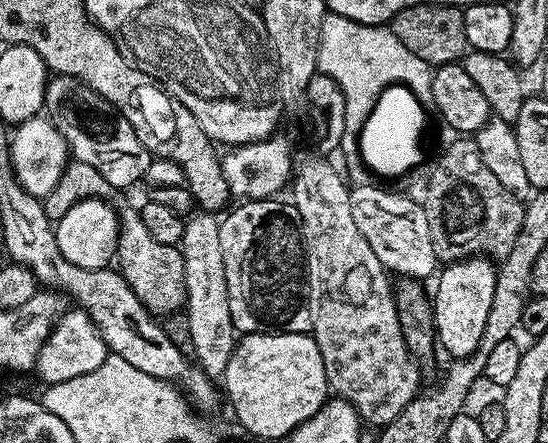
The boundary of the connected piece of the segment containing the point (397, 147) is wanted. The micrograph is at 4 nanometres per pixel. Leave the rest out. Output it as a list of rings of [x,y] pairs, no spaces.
[[[390,86],[380,94],[358,140],[360,158],[367,171],[400,176],[419,162],[420,134],[426,122],[424,110],[423,103],[406,86]]]

